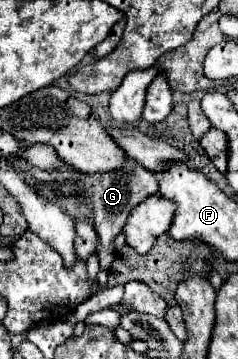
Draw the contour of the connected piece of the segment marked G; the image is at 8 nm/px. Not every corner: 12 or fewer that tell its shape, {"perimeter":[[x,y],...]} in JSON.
{"perimeter":[[138,162],[84,176],[94,208],[100,268],[110,270],[130,210],[158,192],[156,174]]}

